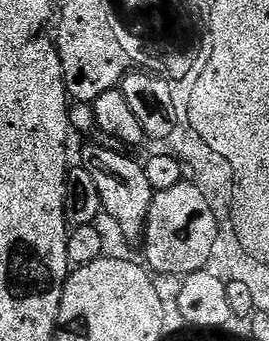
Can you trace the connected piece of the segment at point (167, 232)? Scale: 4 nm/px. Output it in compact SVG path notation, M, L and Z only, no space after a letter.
M186 180L177 183L177 187L156 193L141 238L143 253L147 256L145 265L152 274L168 273L184 278L207 267L219 223L218 215L208 208L208 202L209 199L201 195L201 187Z

